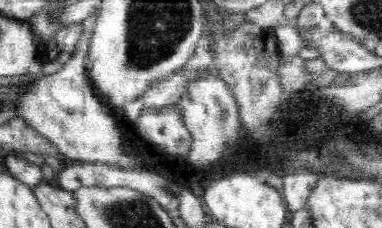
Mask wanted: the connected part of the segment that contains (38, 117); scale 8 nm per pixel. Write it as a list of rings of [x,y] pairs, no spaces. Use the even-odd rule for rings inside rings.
[[[93,17],[82,23],[82,40],[76,45],[77,49],[72,54],[72,59],[60,71],[42,77],[34,81],[32,87],[24,87],[24,91],[20,91],[20,99],[16,103],[18,116],[24,118],[42,138],[54,144],[59,153],[70,159],[105,163],[120,169],[140,170],[142,161],[133,152],[126,150],[125,139],[120,129],[108,113],[107,106],[95,95],[88,77],[88,68],[91,67],[88,34],[93,33],[93,23]]]

